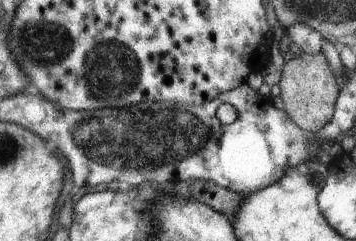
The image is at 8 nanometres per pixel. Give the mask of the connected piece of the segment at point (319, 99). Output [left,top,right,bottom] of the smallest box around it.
[277,52,338,132]

